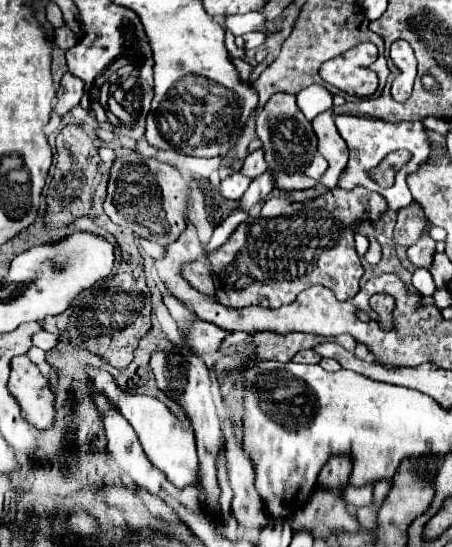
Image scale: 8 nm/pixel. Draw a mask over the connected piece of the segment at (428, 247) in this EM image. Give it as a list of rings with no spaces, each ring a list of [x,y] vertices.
[[[425,233],[415,245],[411,245],[407,249],[407,257],[415,267],[429,267],[433,261],[433,253],[435,253],[435,243],[429,239],[429,235]]]

